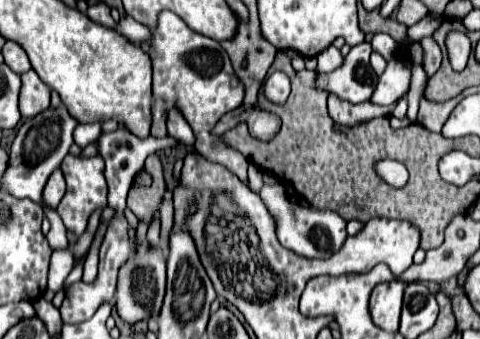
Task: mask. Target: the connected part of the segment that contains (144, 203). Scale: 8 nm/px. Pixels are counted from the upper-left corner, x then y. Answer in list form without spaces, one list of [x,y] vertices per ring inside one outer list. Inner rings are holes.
[[[156,155],[146,157],[144,171],[150,171],[152,183],[150,183],[150,187],[138,187],[138,183],[132,183],[132,187],[128,191],[128,207],[134,211],[134,215],[138,219],[150,223],[152,215],[158,213],[158,205],[162,201],[166,181],[164,181],[162,163]]]

